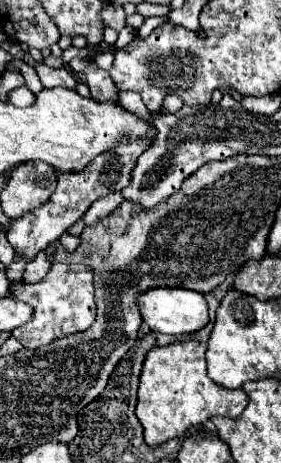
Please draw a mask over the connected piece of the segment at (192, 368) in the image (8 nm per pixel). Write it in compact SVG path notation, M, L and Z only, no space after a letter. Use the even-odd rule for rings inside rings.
M182 340L168 346L156 346L146 354L142 374L140 374L140 386L138 386L138 404L136 404L136 416L144 428L144 440L150 446L158 446L170 438L176 438L190 426L202 424L204 420L212 416L226 416L226 418L238 418L244 408L248 406L248 396L242 388L224 388L218 386L208 378L206 372L206 360L204 360L206 344L196 340Z

